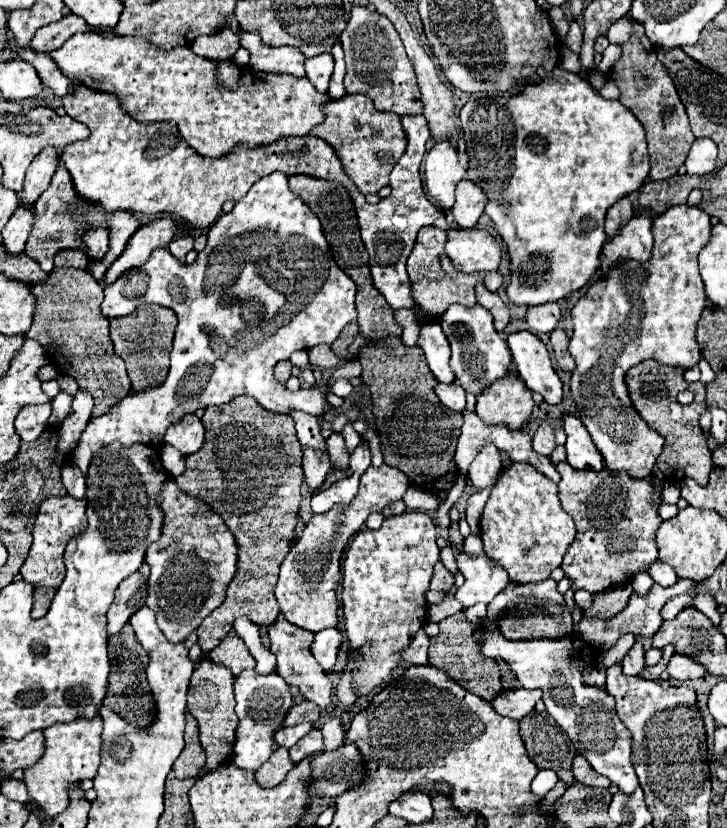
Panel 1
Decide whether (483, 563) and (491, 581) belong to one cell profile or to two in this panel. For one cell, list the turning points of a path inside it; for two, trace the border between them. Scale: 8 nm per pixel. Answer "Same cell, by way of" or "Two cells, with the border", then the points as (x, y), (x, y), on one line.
Same cell, by way of (488, 582)

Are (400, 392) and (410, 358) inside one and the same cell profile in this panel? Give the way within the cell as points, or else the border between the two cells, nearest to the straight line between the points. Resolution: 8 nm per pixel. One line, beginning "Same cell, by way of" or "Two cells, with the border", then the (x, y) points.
Same cell, by way of (395, 375)

